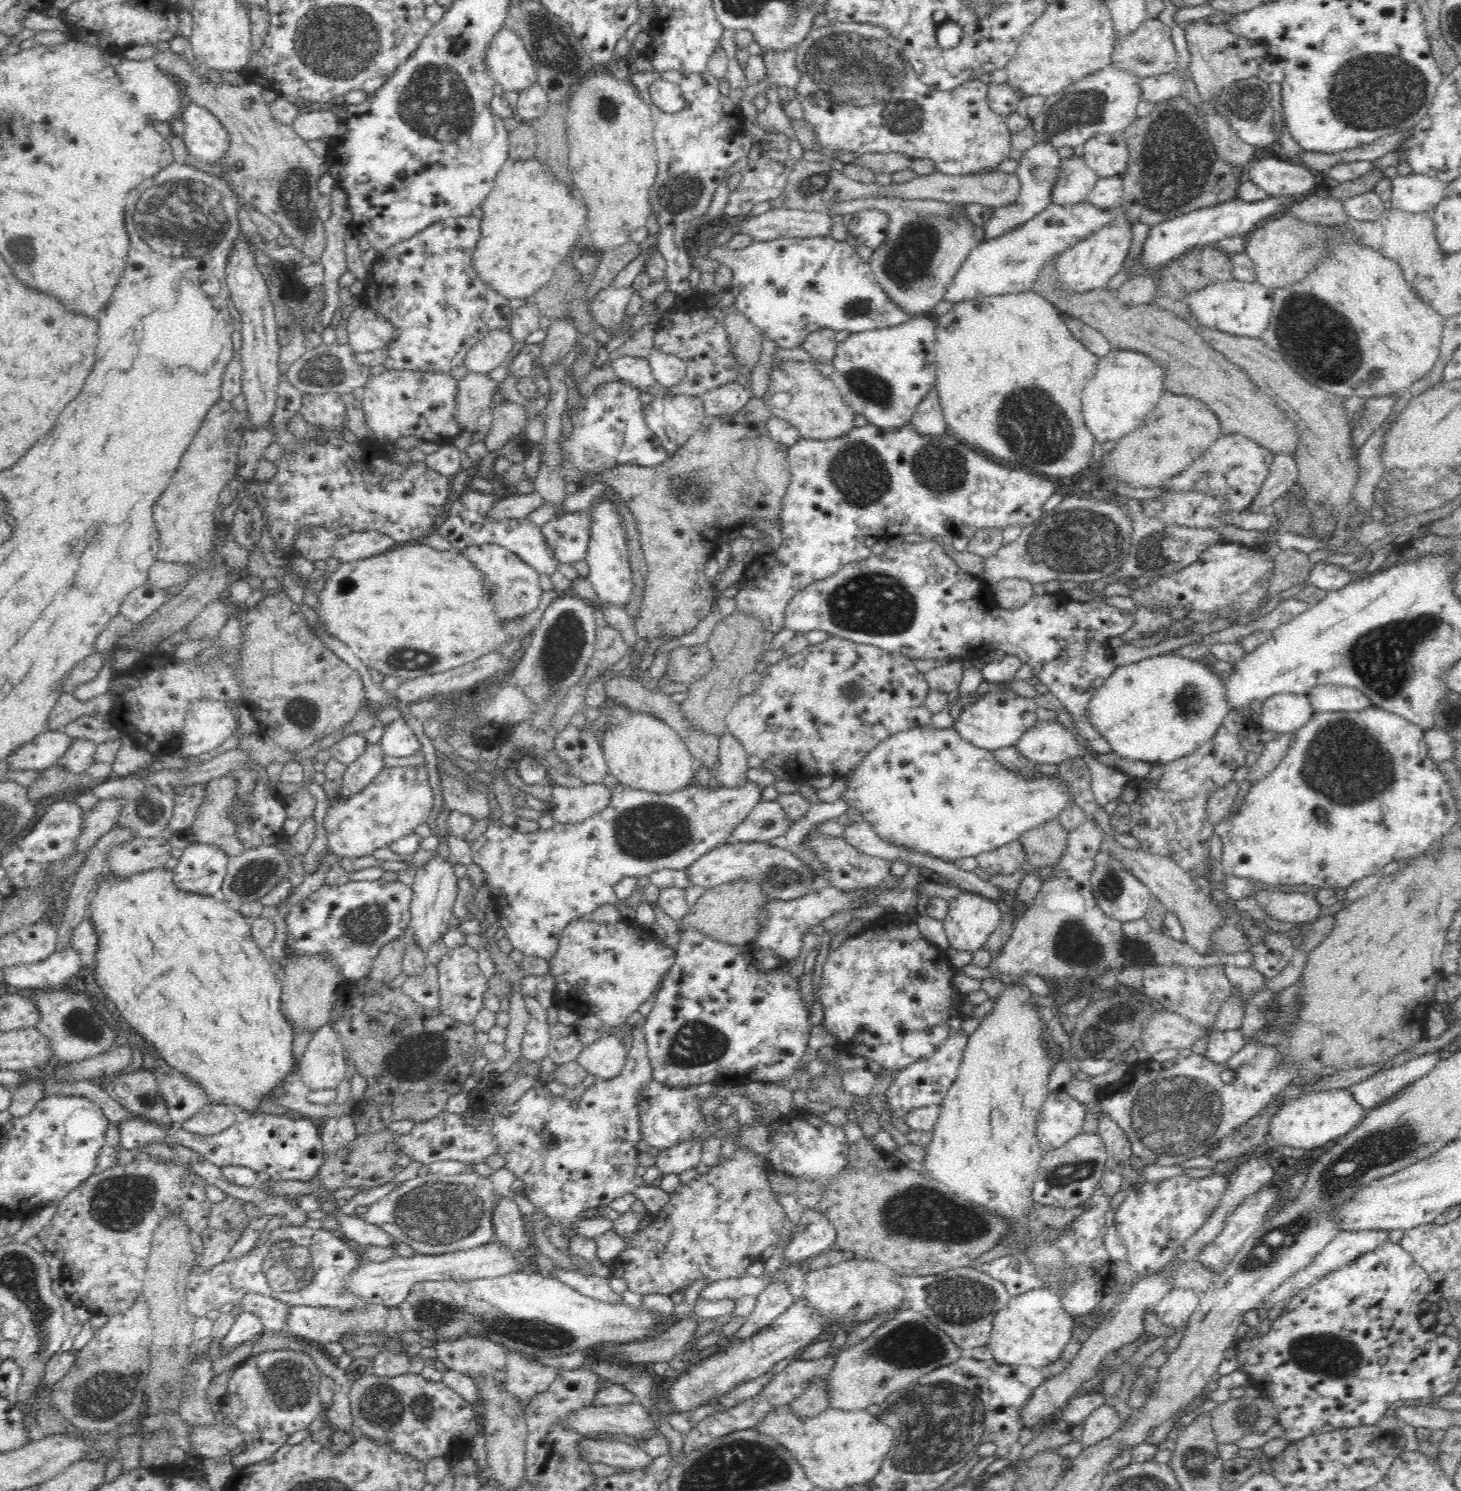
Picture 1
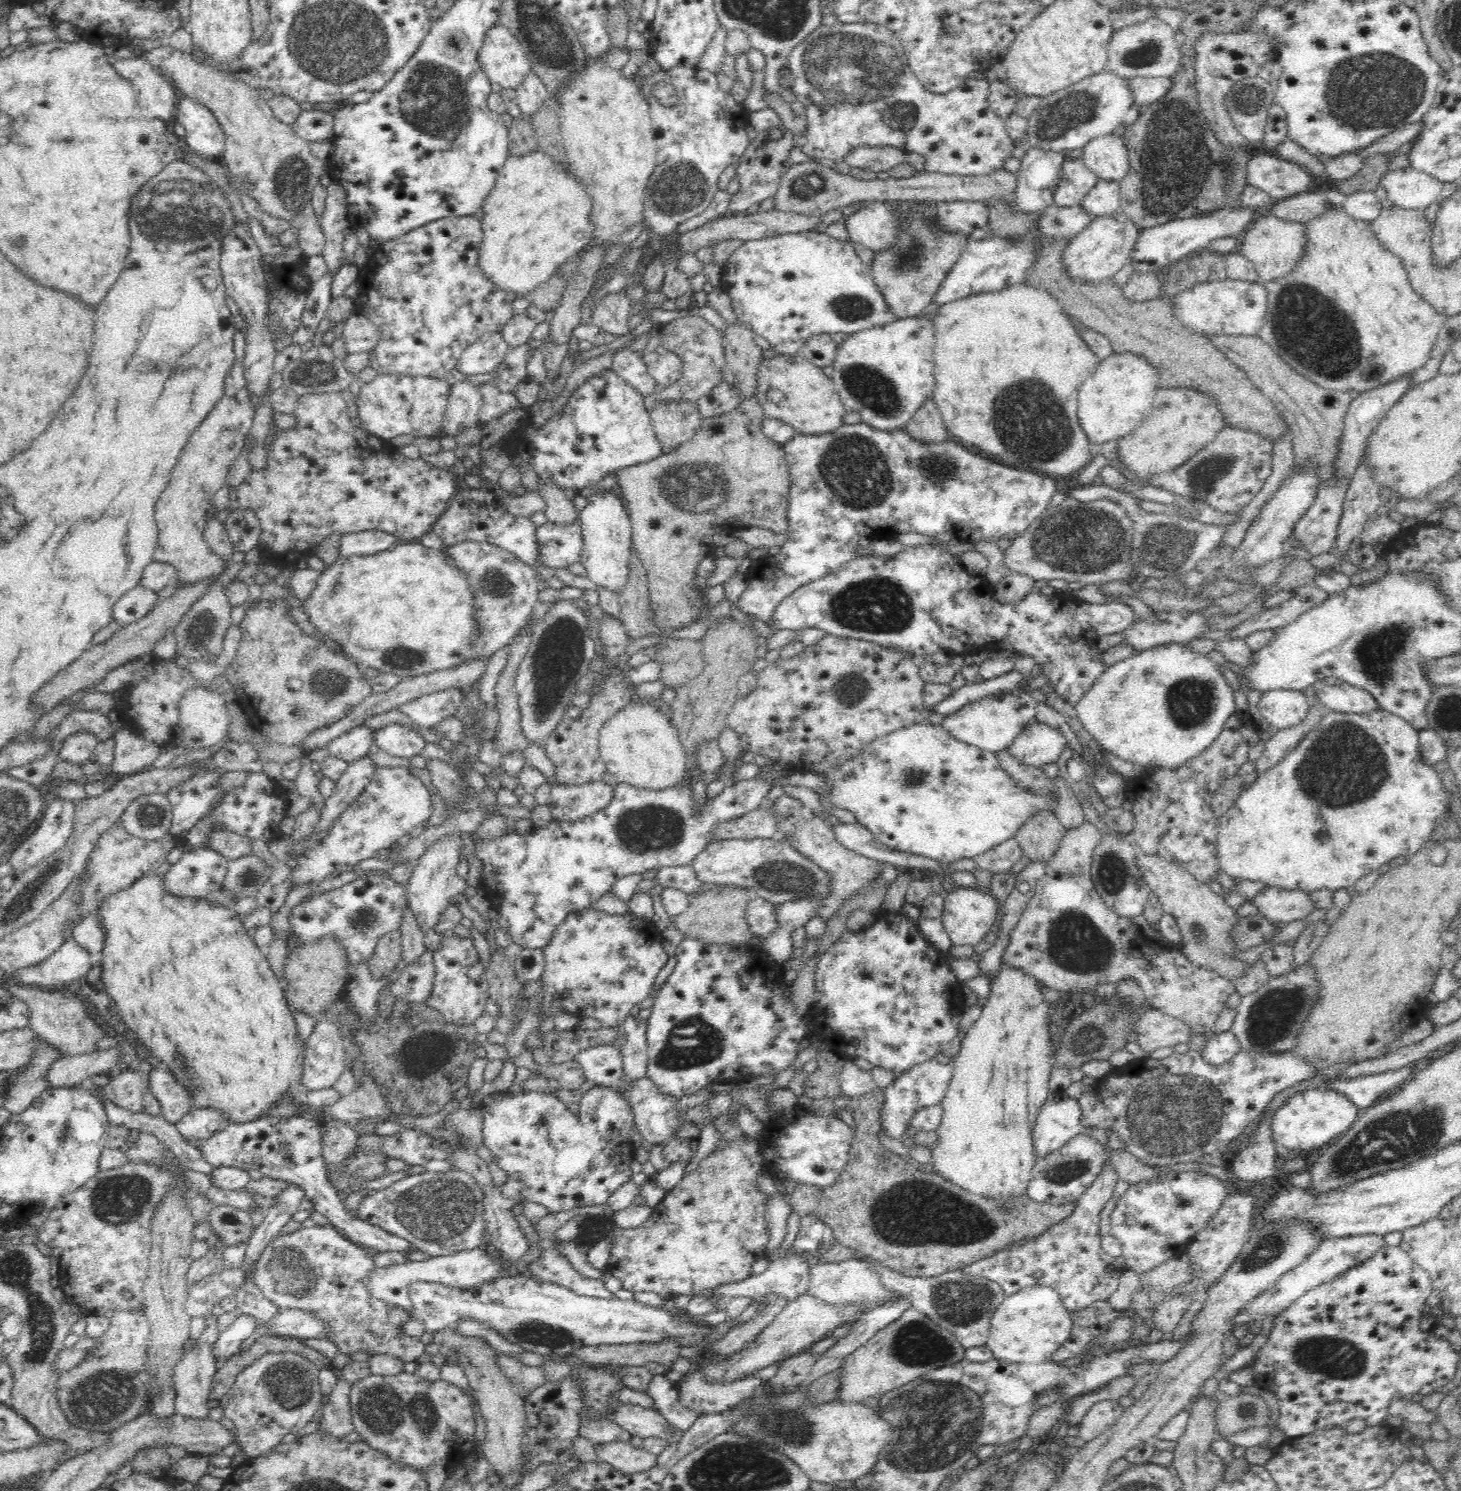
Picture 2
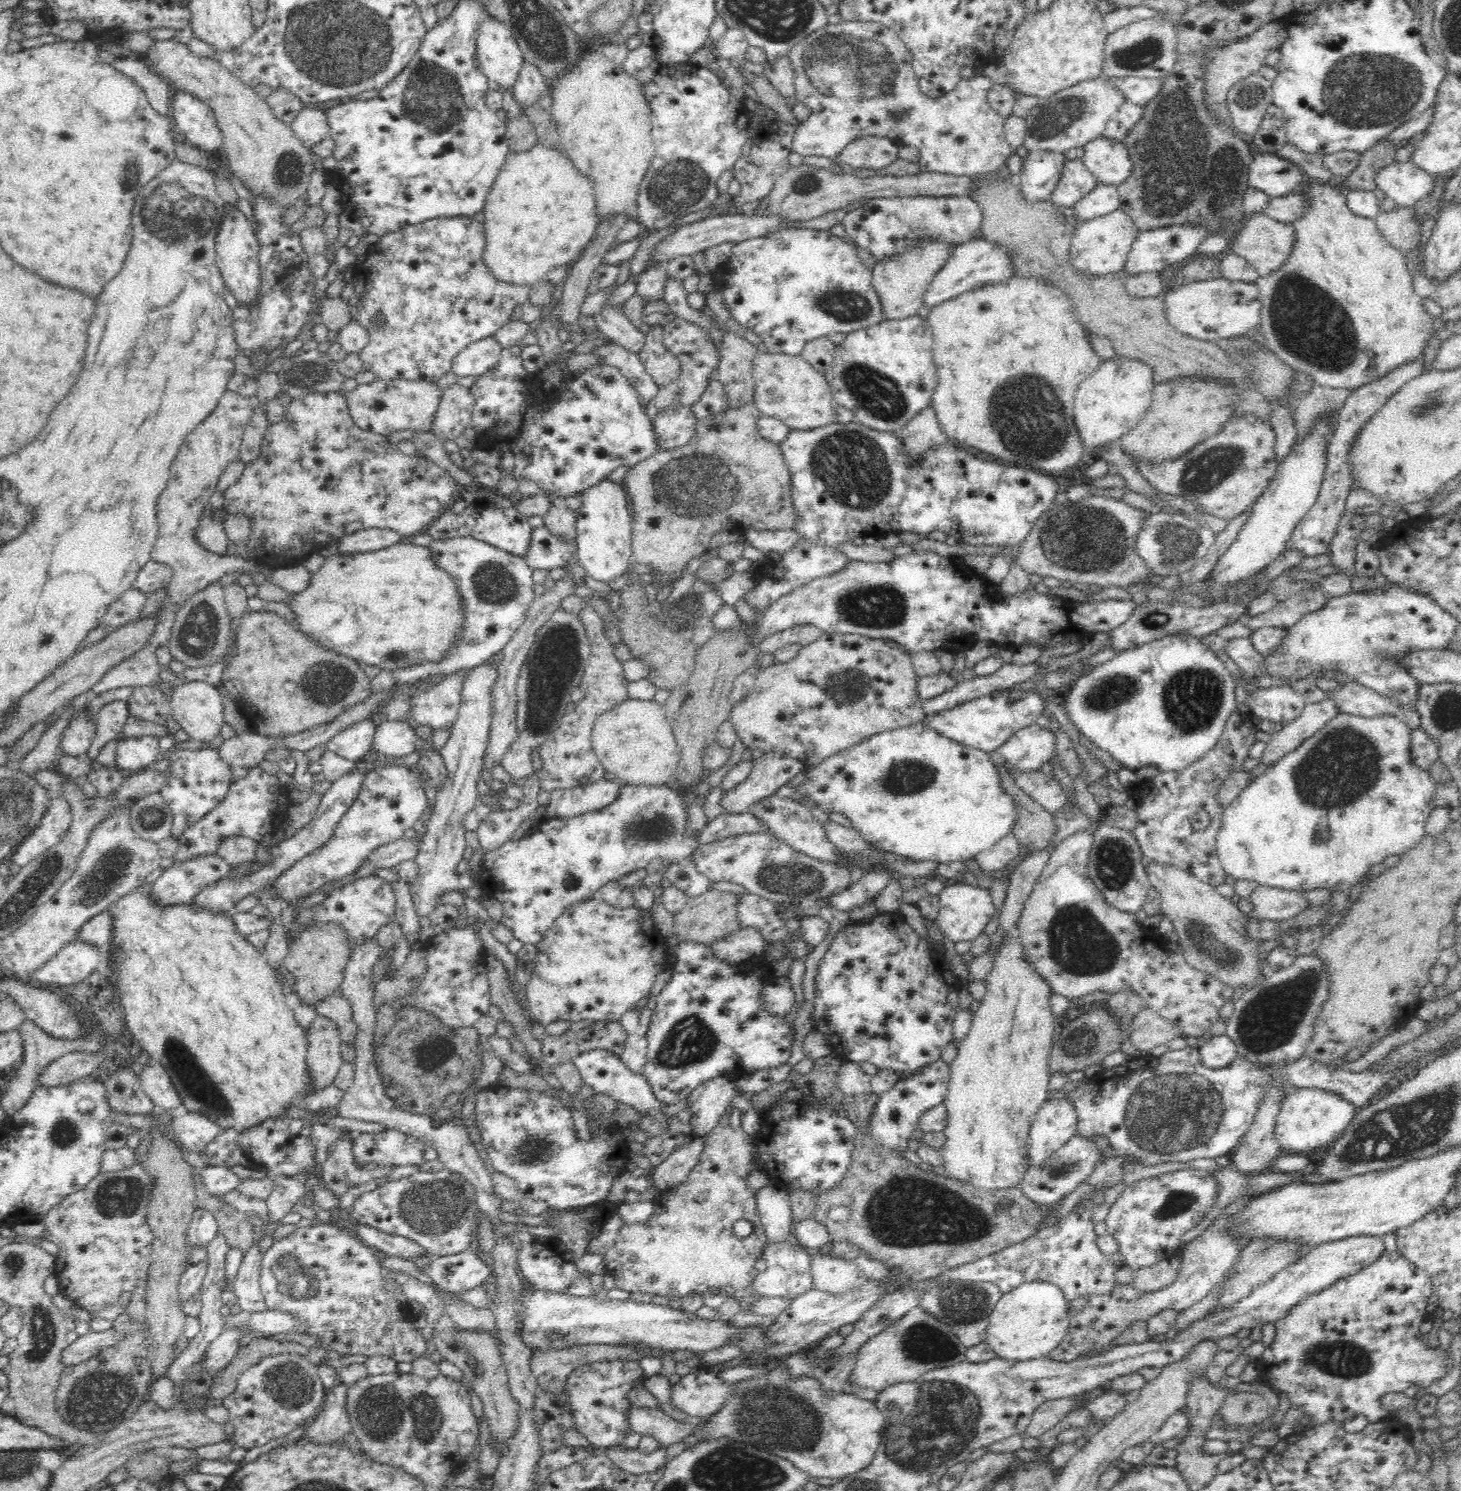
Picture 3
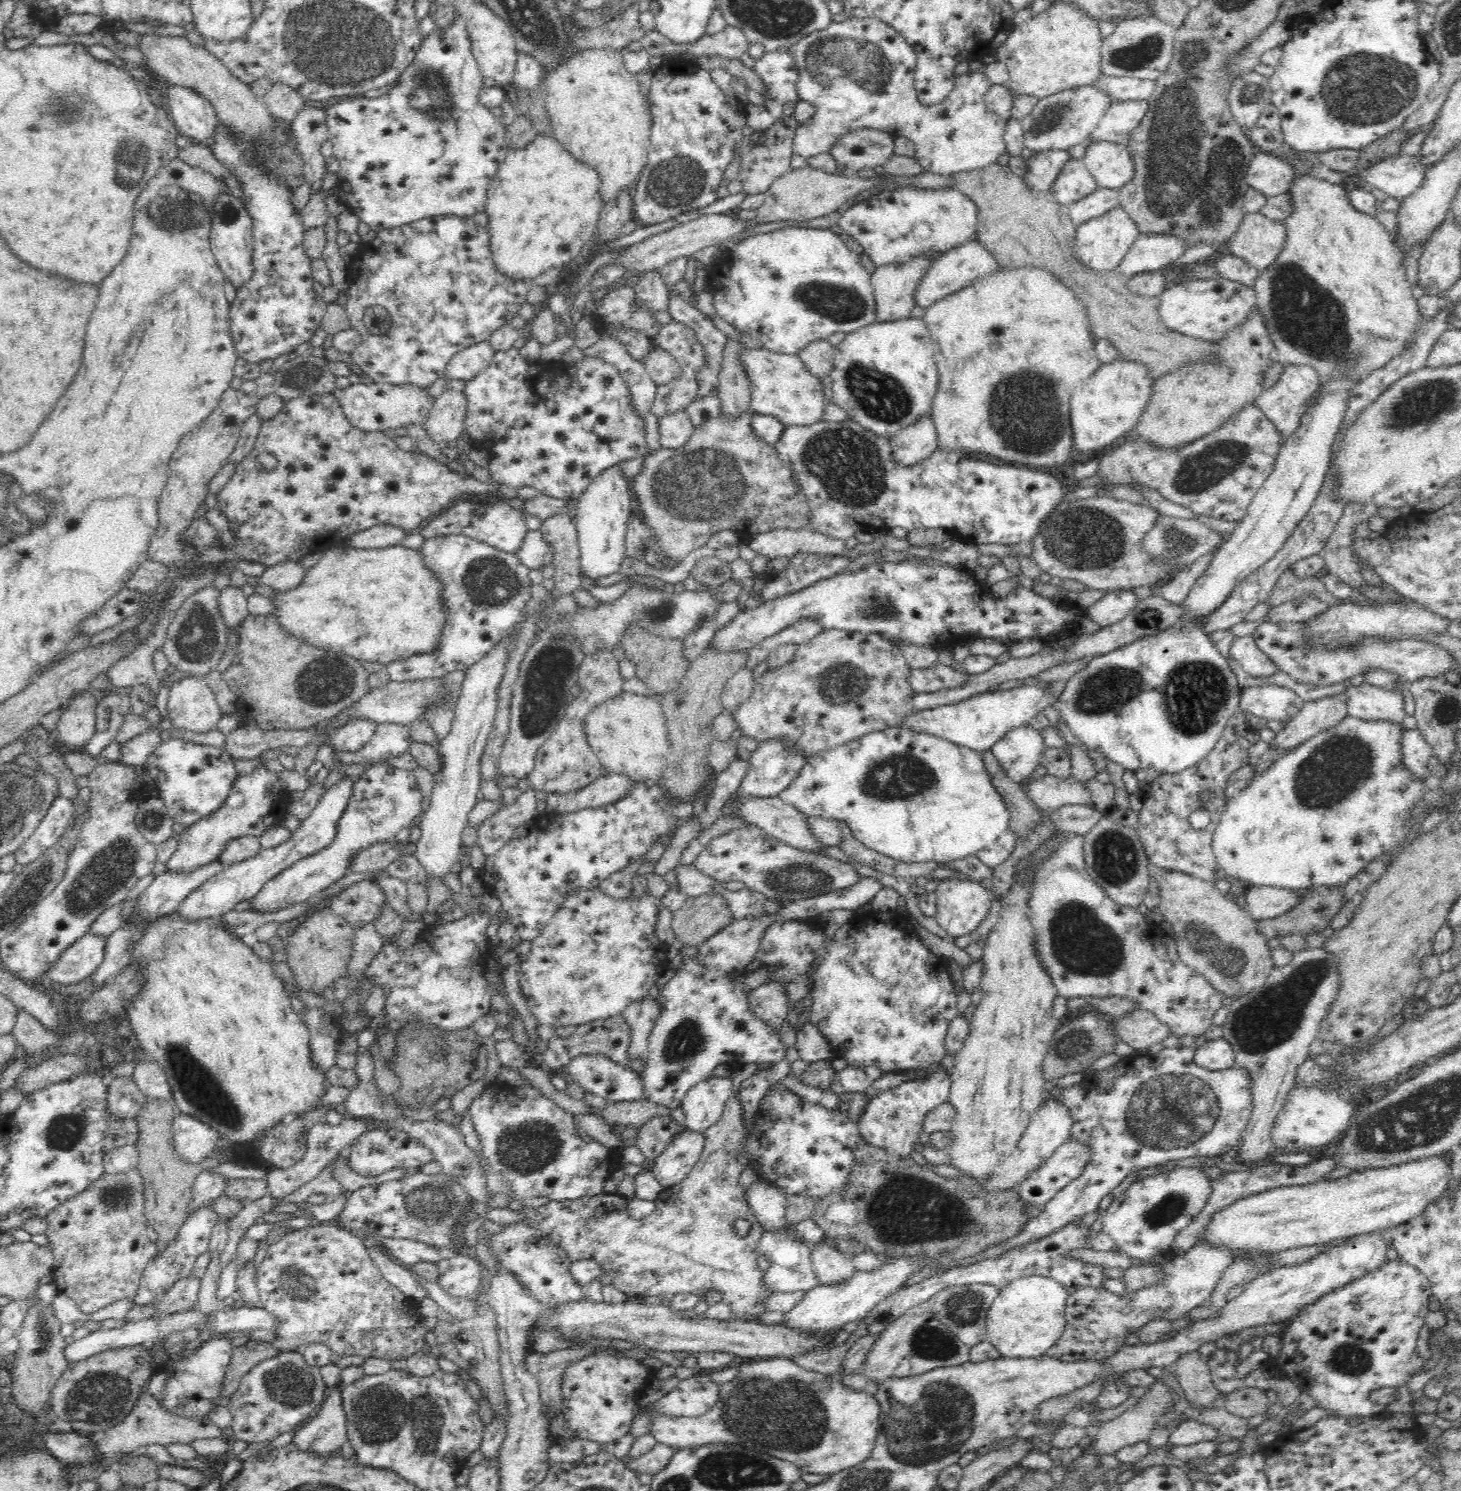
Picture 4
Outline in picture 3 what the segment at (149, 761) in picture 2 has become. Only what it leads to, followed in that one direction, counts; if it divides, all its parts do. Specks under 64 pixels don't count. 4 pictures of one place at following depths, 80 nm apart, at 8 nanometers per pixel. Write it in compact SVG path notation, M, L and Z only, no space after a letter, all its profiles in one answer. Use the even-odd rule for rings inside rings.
M120 734L116 739L114 766L129 772L139 772L152 767L160 752L158 740L158 737L152 735L127 738Z

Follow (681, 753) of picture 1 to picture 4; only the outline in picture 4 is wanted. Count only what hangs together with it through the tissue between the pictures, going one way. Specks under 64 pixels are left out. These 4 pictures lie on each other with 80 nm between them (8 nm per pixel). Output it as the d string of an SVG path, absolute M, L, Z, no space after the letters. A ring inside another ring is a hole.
M620 692L592 708L584 720L584 731L590 748L608 773L629 776L638 783L648 779L660 781L664 768L674 762L662 702L656 696Z

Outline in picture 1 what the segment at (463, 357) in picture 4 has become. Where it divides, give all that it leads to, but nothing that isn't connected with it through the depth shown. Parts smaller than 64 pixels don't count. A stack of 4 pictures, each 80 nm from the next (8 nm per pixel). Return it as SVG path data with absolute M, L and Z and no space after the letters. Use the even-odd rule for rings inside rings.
M510 329L491 330L468 350L463 364L469 372L488 374L506 360L514 343Z

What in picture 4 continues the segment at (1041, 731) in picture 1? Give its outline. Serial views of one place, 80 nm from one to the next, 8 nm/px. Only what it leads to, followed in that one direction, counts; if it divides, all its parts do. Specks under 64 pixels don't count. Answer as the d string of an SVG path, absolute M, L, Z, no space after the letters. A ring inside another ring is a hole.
M1028 724L1004 734L990 751L1006 775L1012 781L1020 783L1040 766L1045 747L1044 736Z

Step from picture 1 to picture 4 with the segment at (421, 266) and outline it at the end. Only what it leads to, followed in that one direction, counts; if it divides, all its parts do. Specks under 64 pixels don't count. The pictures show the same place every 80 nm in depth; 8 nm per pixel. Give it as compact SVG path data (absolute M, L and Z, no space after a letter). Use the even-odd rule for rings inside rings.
M454 215L446 216L430 216L424 218L424 220L418 220L414 224L404 224L404 226L396 226L394 228L386 228L386 230L380 230L377 233L376 238L368 241L364 239L362 245L360 245L358 254L354 260L348 262L348 278L349 290L348 300L345 304L346 312L349 316L349 321L352 327L360 333L360 346L347 355L349 360L353 361L360 369L362 374L368 375L373 382L382 384L396 384L404 386L404 384L412 384L417 388L428 389L436 380L445 376L446 364L452 360L452 357L461 350L464 350L467 346L479 343L480 341L489 340L492 333L501 326L511 323L512 318L518 315L520 306L527 302L527 294L533 285L533 279L514 280L504 276L494 264L492 260L492 251L489 247L490 233L487 227L477 225L473 217L460 217ZM379 304L382 308L385 308L389 312L391 320L391 328L387 334L374 335L368 331L368 328L364 325L364 312L366 308L370 306L376 306Z

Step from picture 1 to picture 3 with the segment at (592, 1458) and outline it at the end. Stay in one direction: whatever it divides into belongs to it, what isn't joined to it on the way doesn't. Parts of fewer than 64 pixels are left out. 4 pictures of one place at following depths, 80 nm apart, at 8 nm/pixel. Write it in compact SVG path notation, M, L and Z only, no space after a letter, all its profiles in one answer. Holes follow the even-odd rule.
M622 1445L607 1447L608 1458L616 1467L630 1473L654 1473L664 1466L666 1458L665 1447L644 1453L638 1450L626 1449Z

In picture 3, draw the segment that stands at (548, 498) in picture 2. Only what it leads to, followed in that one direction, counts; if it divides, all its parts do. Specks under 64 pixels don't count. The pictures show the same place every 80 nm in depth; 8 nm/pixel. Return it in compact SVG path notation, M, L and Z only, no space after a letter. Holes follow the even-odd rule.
M547 492L545 495L550 499L552 506L548 510L548 514L543 517L545 527L552 532L552 535L558 535L562 539L576 539L576 514L566 506L566 499L552 495Z

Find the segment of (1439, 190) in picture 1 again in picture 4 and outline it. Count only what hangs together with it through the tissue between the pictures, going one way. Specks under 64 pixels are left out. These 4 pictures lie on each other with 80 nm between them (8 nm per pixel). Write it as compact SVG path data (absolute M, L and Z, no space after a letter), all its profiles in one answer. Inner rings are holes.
M1402 152L1368 167L1361 173L1367 187L1379 188L1399 201L1415 194L1424 184L1427 174L1427 169L1418 158L1402 155Z

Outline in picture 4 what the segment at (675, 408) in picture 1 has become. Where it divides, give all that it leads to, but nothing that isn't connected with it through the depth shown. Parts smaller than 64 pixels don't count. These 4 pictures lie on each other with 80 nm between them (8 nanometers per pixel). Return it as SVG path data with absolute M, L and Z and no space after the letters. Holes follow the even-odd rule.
M685 411L667 414L658 420L660 445L664 449L677 450L688 443L694 434L694 426Z

